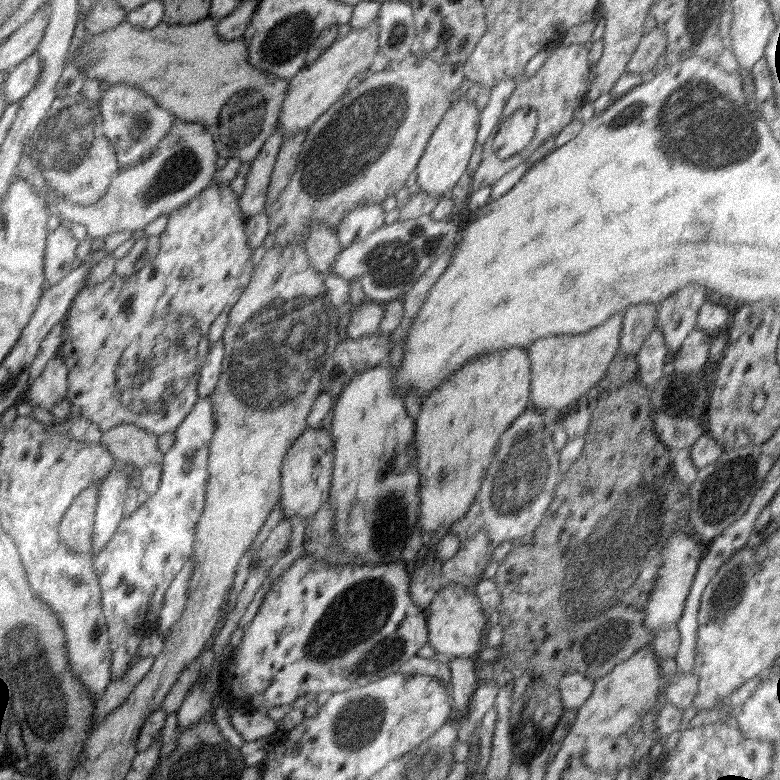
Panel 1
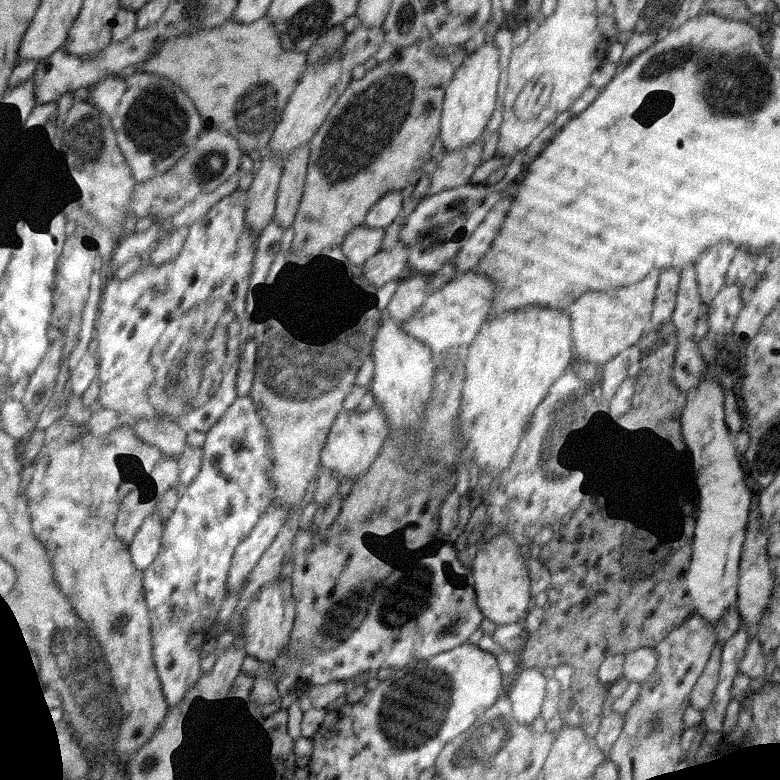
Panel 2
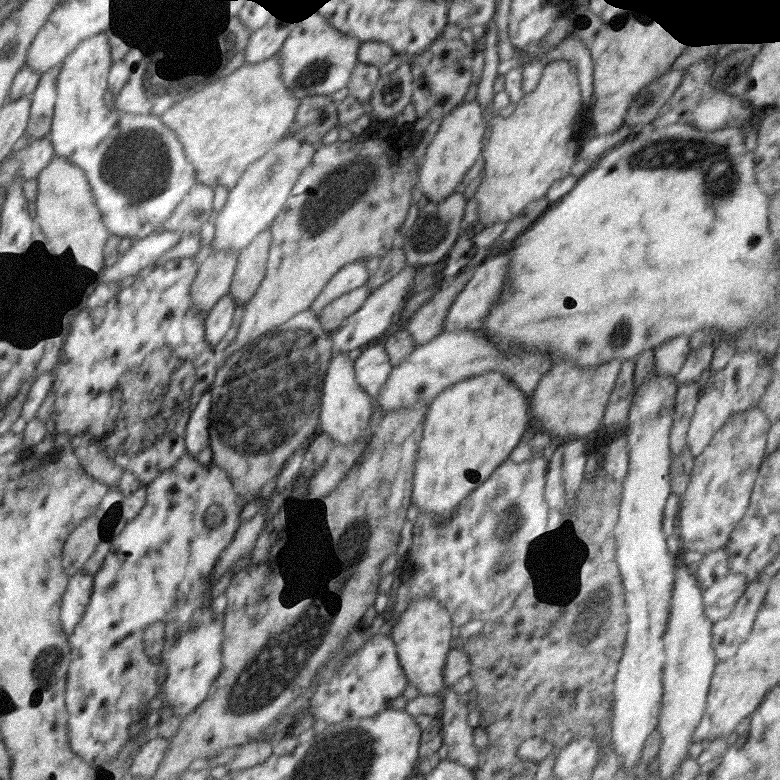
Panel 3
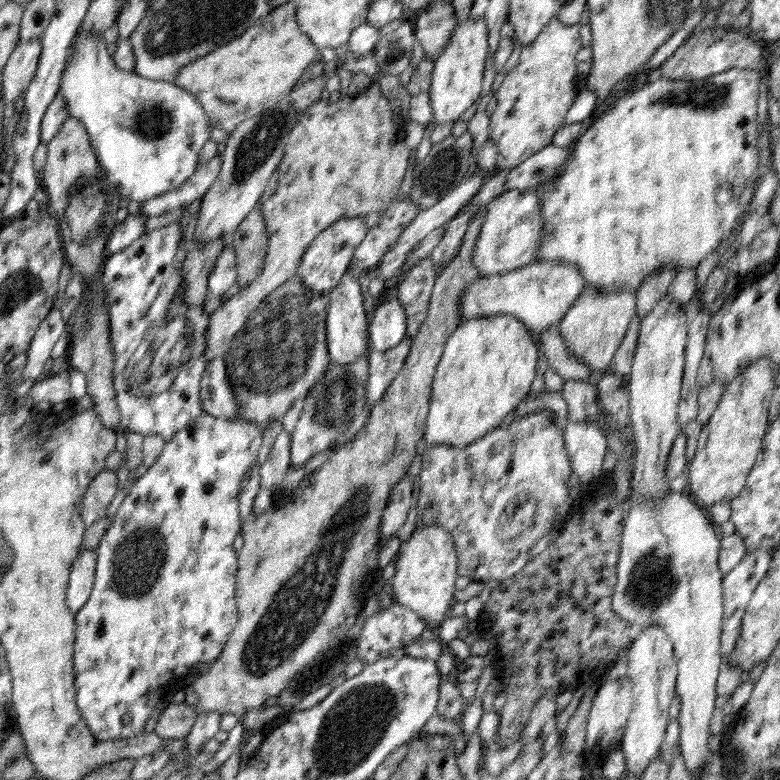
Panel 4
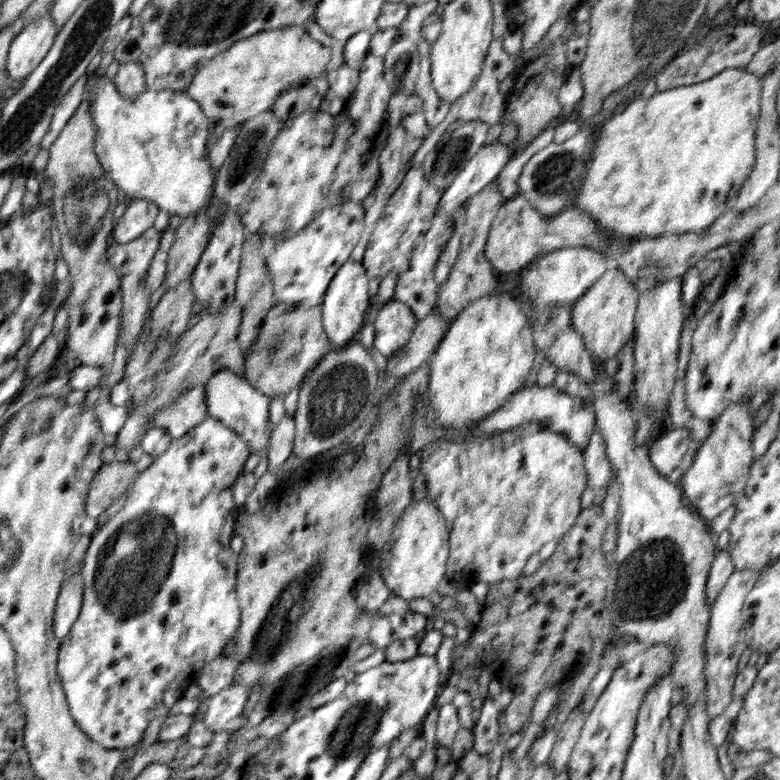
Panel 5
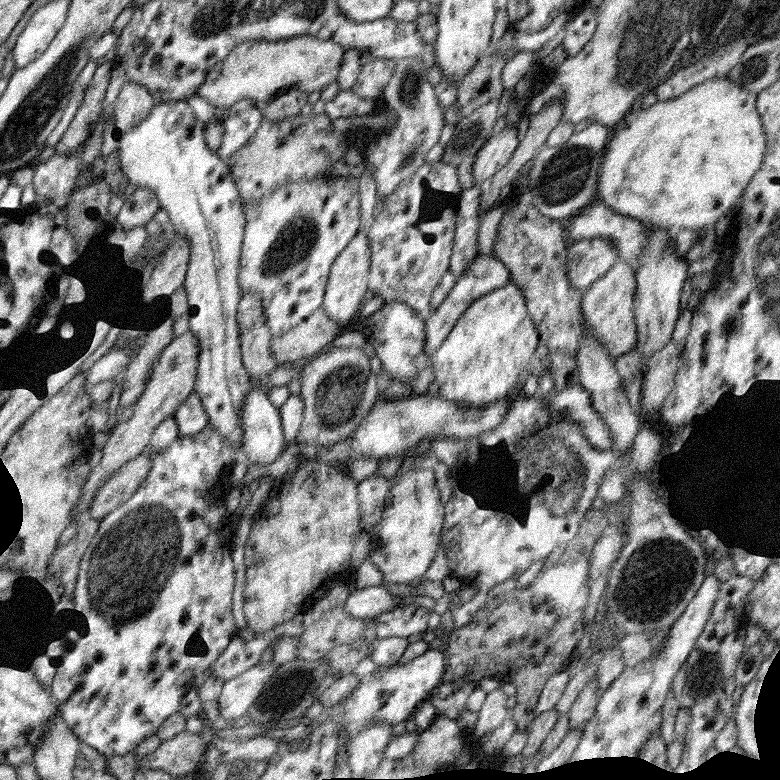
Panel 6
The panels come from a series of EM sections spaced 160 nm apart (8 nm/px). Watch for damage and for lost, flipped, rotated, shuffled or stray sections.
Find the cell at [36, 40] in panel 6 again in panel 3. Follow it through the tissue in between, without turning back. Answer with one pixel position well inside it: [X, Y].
[13, 120]

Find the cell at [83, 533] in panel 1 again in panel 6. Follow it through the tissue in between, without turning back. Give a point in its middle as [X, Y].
[111, 496]

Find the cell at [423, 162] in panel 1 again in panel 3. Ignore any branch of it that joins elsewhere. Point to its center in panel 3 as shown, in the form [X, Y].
[457, 144]

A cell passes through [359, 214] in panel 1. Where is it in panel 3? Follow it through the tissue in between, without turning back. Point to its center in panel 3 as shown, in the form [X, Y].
[351, 278]

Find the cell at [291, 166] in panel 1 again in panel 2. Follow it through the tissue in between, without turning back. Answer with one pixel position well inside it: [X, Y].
[294, 176]

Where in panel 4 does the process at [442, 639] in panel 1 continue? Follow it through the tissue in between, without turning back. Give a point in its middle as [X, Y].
[426, 566]

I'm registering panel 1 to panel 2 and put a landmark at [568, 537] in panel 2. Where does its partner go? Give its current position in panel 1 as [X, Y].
[518, 569]

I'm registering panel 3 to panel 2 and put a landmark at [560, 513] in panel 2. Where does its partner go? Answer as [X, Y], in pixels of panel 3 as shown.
[496, 595]

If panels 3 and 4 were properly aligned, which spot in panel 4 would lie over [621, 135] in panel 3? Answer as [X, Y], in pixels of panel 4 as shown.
[625, 81]

